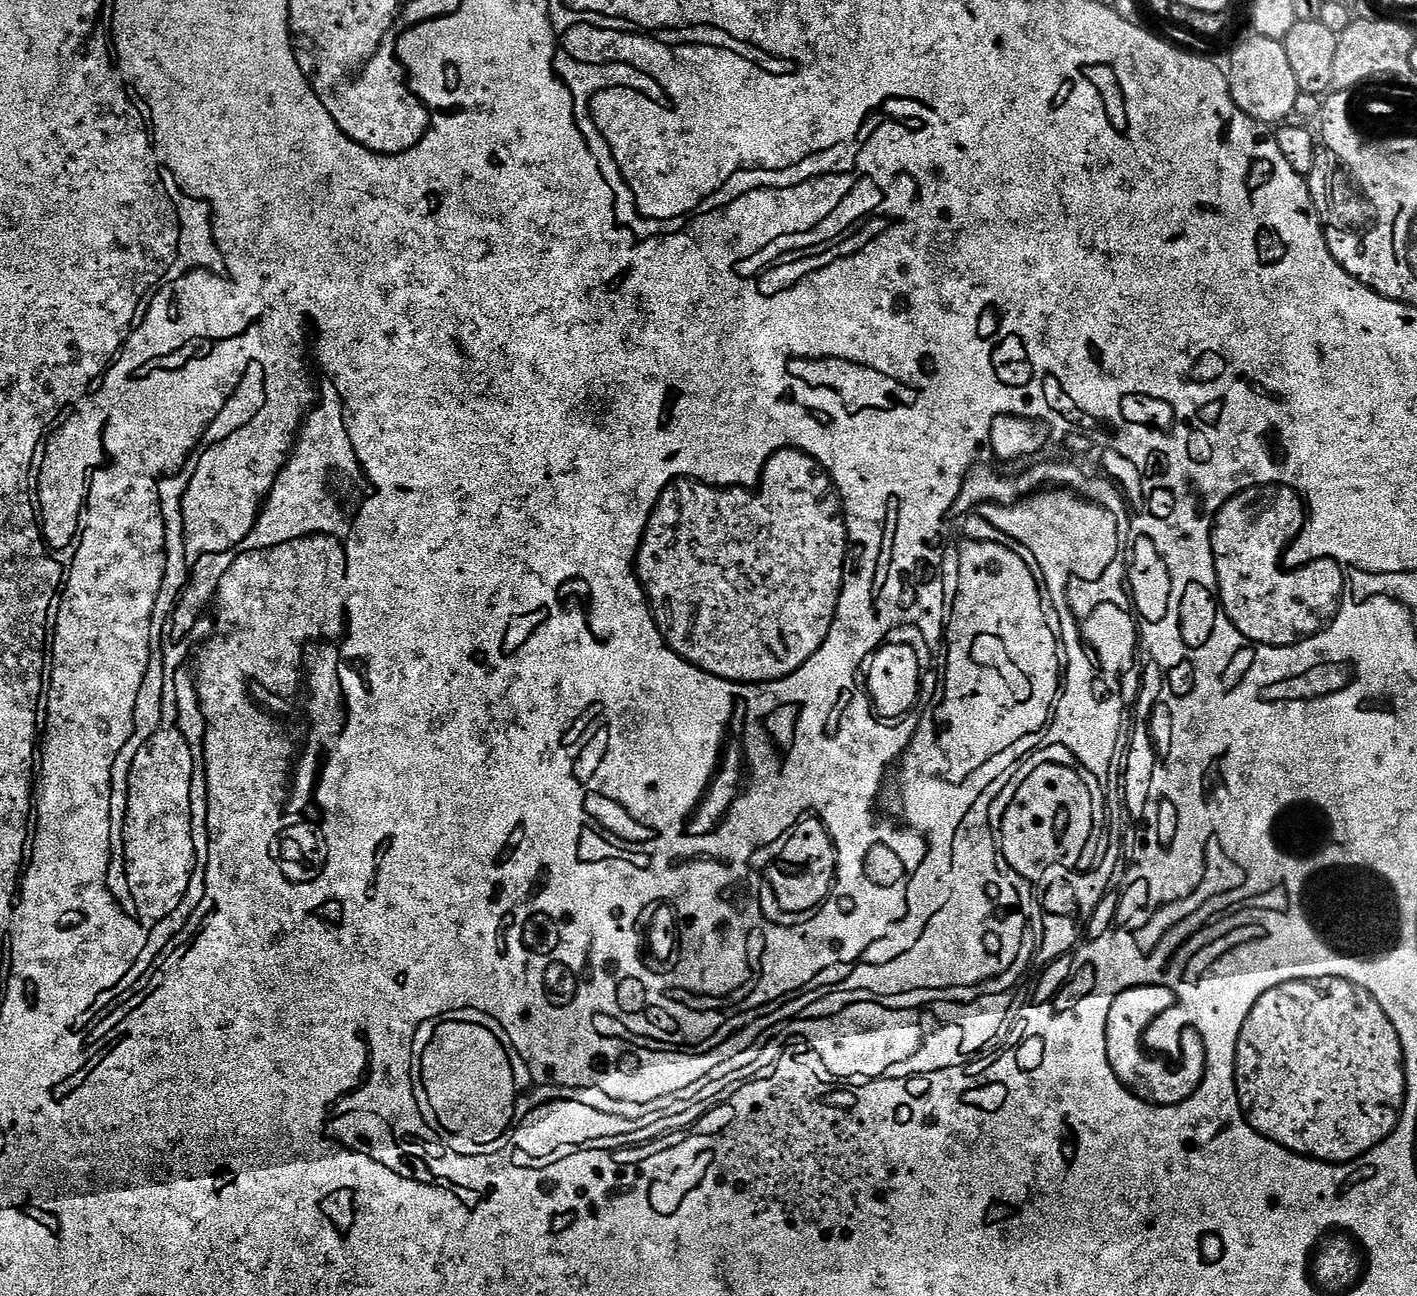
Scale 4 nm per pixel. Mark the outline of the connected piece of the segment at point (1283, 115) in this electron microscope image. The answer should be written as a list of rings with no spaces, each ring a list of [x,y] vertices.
[[[1257,34],[1250,36],[1232,52],[1232,72],[1230,68],[1228,84],[1232,88],[1234,102],[1247,116],[1262,124],[1276,126],[1296,112],[1296,99],[1301,90],[1294,78],[1294,70],[1290,70],[1290,58],[1286,58],[1283,43]]]

